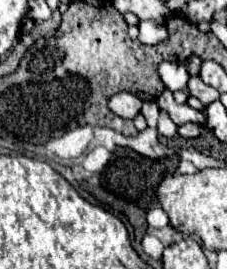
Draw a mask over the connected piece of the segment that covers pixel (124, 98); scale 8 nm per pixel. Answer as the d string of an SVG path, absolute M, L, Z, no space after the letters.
M117 93L115 97L109 99L109 109L123 119L133 119L139 113L141 103L143 101L131 93Z

